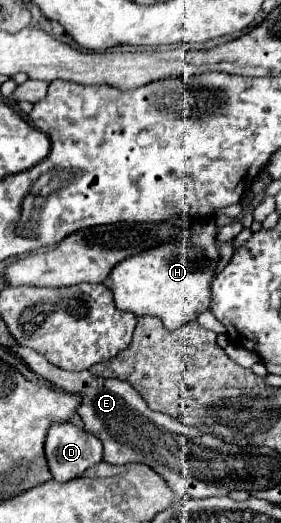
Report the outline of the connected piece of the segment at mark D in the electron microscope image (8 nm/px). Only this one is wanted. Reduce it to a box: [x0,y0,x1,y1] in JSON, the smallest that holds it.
[45,423,103,483]

